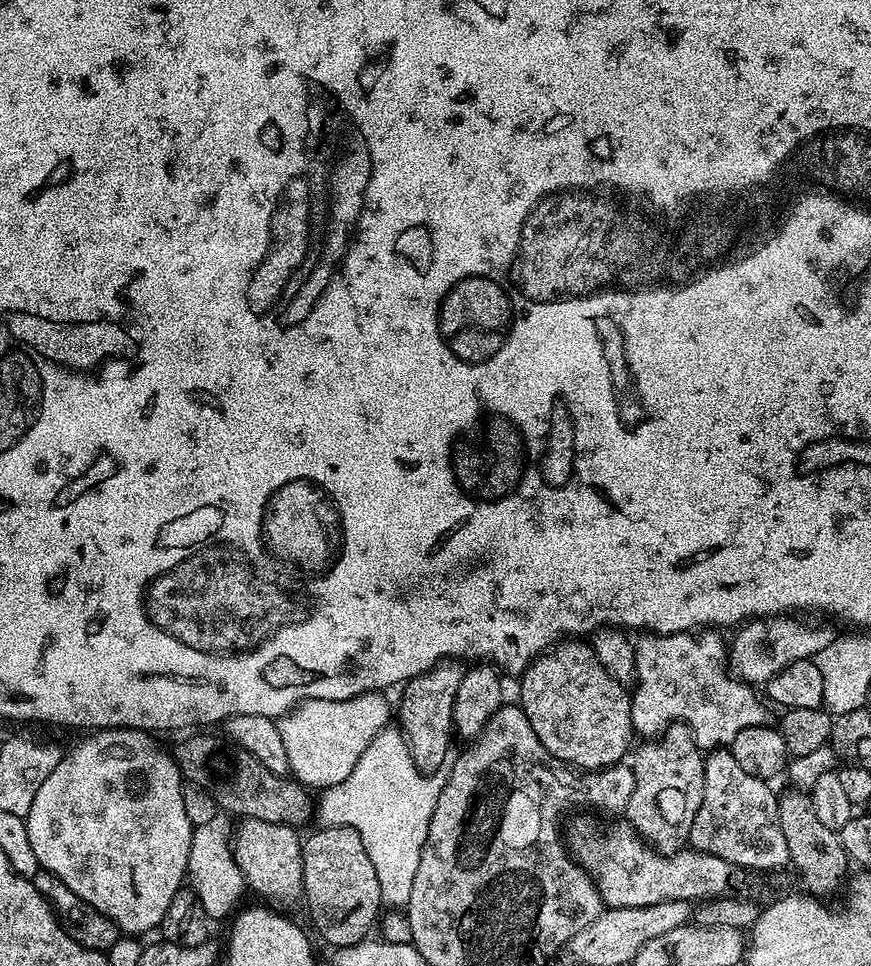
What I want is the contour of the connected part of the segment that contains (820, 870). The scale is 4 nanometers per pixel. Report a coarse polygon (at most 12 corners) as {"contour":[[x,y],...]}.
{"contour":[[788,790],[778,822],[791,867],[817,898],[841,891],[850,861],[811,795]]}

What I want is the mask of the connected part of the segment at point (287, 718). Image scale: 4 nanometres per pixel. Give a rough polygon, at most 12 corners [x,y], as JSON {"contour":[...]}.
{"contour":[[383,691],[279,717],[291,775],[332,788],[389,727]]}

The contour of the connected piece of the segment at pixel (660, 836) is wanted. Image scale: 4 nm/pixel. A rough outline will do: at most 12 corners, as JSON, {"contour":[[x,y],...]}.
{"contour":[[686,724],[630,763],[627,823],[657,852],[688,844],[705,753]]}

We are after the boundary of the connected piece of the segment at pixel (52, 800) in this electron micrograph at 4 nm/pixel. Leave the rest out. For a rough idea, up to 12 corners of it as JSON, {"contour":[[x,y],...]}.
{"contour":[[65,751],[26,817],[41,869],[137,938],[185,883],[173,753]]}

